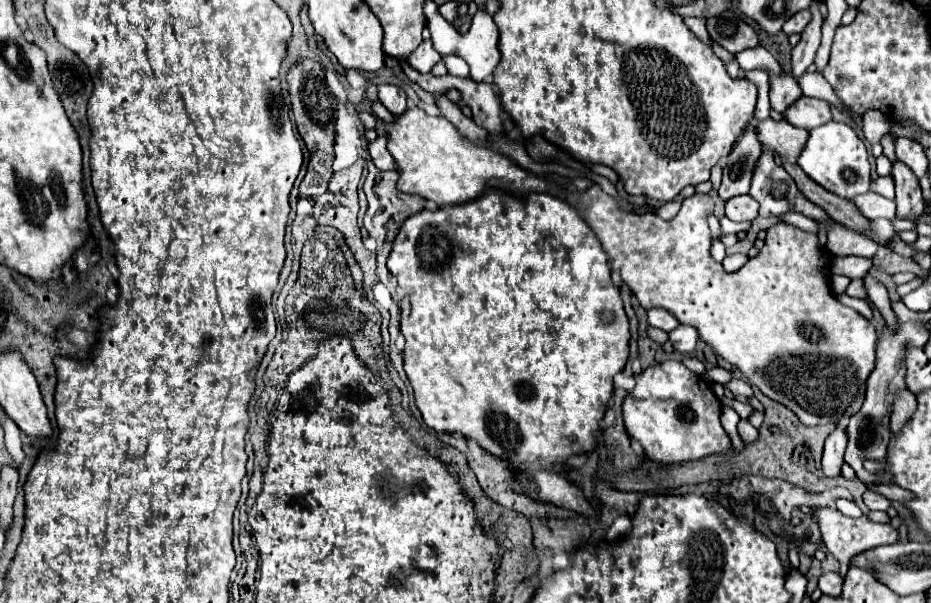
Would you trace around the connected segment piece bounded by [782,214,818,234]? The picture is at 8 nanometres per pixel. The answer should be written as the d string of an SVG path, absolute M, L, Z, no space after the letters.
M784 214L782 220L788 222L788 224L792 224L792 226L798 226L802 230L808 230L808 232L818 234L818 224L812 222L810 218L806 218L806 216L800 216L800 214Z

